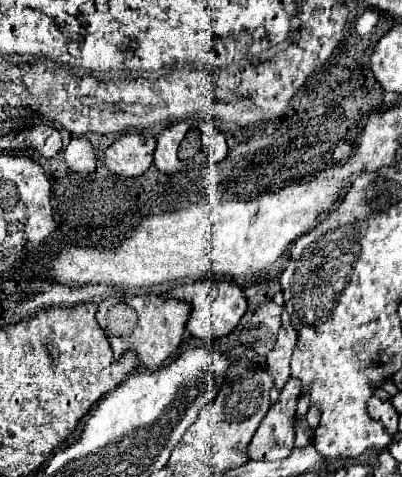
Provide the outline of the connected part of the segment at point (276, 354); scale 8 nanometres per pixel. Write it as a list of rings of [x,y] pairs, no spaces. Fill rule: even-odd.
[[[293,326],[281,328],[275,348],[267,354],[267,366],[269,366],[269,372],[273,376],[275,388],[279,392],[283,390],[283,386],[289,380],[289,362],[291,362],[293,350],[295,350],[295,342],[297,342],[295,328]]]

